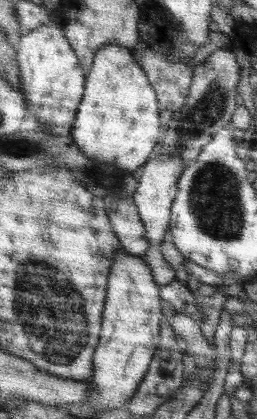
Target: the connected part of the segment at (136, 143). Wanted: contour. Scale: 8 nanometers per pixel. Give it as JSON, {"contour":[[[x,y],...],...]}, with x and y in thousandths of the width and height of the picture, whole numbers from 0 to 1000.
{"contour":[[[424,103],[401,107],[366,129],[358,160],[342,167],[339,181],[331,184],[327,217],[307,251],[315,263],[307,263],[307,267],[300,267],[300,277],[292,277],[284,334],[292,334],[292,344],[307,348],[307,358],[323,363],[331,372],[362,377],[374,389],[447,391],[447,396],[463,399],[479,406],[479,411],[537,413],[553,396],[595,372],[603,353],[623,339],[626,315],[619,315],[619,310],[626,310],[626,305],[619,305],[619,258],[611,258],[603,212],[588,205],[564,169],[541,158],[541,150],[529,148],[514,122],[514,117],[498,117],[494,112]]]}

